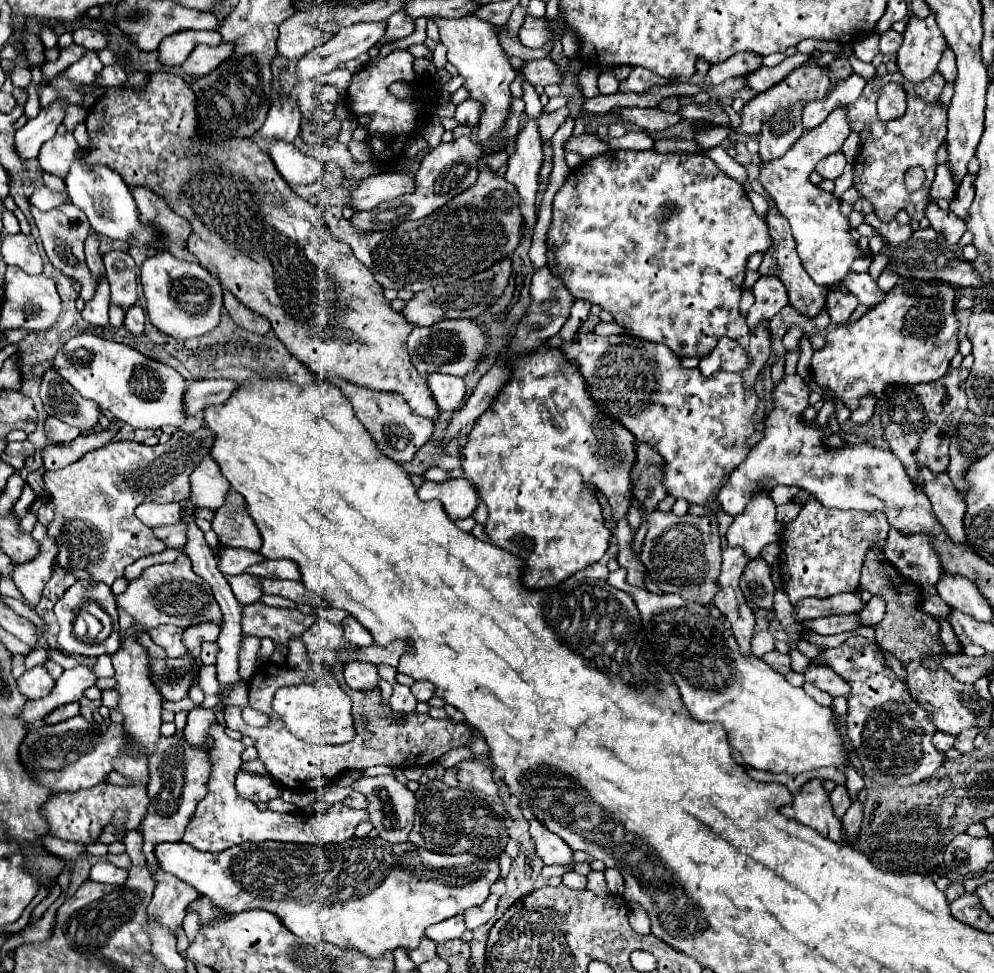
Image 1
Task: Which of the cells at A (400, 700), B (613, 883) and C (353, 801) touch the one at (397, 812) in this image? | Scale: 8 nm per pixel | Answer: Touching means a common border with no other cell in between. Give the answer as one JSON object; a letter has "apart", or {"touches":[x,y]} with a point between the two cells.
{"A":"apart","B":"apart","C":{"touches":[364,796]}}

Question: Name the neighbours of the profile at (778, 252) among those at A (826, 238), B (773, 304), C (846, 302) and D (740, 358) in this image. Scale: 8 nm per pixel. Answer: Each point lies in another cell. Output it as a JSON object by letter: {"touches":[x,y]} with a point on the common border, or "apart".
{"A":{"touches":[797,252]},"B":{"touches":[782,284]},"C":{"touches":[825,295]},"D":"apart"}

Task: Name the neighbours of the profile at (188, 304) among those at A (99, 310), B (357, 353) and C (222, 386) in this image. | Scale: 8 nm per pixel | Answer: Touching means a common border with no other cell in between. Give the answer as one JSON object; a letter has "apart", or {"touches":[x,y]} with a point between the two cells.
{"A":"apart","B":{"touches":[211,273]},"C":"apart"}

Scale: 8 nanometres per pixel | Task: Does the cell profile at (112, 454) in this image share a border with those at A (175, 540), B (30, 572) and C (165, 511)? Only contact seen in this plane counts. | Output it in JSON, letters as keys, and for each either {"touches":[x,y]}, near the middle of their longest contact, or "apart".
{"A":{"touches":[159,538]},"B":{"touches":[55,541]},"C":{"touches":[147,502]}}

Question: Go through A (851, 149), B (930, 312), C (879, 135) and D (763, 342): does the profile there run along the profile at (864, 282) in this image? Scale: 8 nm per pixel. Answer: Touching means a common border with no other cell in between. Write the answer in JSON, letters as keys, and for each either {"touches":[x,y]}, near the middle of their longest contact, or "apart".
{"A":"apart","B":{"touches":[879,302]},"C":"apart","D":"apart"}

